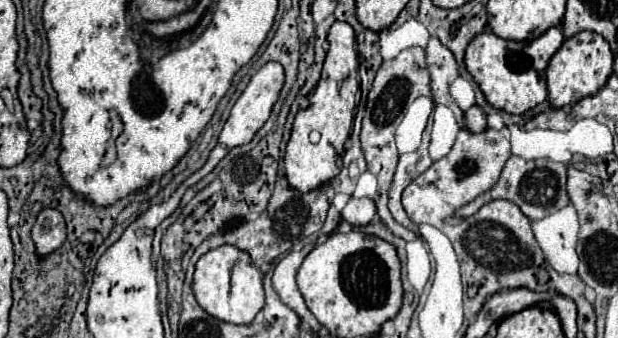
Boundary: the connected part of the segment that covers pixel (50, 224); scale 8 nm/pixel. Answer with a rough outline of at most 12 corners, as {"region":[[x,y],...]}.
{"region":[[43,209],[33,225],[41,257],[65,241],[65,219],[57,209]]}

